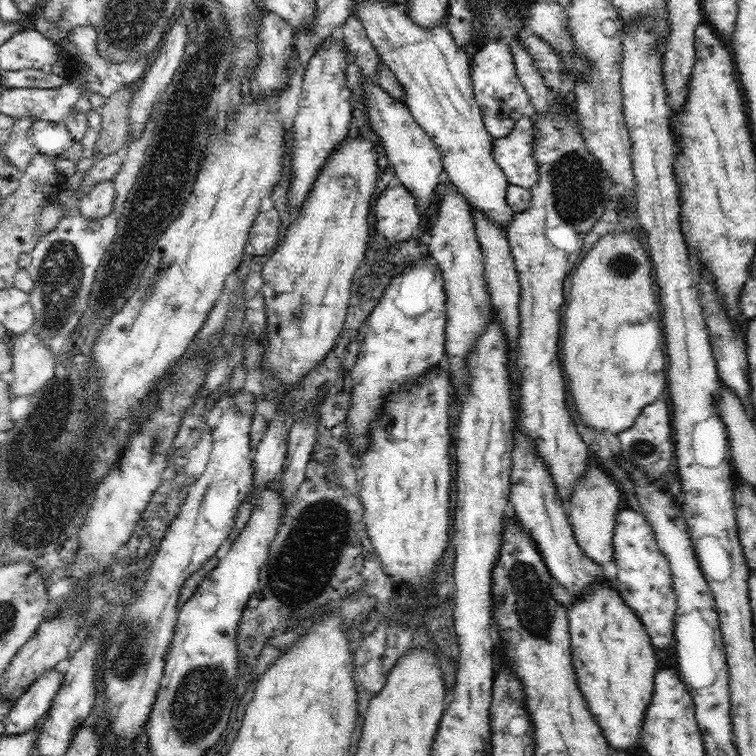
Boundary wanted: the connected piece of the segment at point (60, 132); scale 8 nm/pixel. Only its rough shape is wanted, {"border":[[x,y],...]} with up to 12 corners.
{"border":[[36,119],[29,142],[59,157],[76,141],[65,121]]}

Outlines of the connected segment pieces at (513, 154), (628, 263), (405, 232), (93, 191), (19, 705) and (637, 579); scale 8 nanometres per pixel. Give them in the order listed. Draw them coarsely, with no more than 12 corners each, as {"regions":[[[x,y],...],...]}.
{"regions":[[[522,116],[492,155],[509,184],[529,188],[539,179],[534,117]],[[638,229],[572,271],[561,364],[590,427],[629,429],[667,384]],[[394,181],[378,196],[375,229],[408,241],[419,225],[412,193]],[[102,181],[82,195],[86,219],[106,216],[115,201],[113,181]],[[45,670],[11,705],[4,732],[45,718],[65,674]],[[627,505],[614,588],[654,648],[673,640],[677,598],[646,518]]]}

